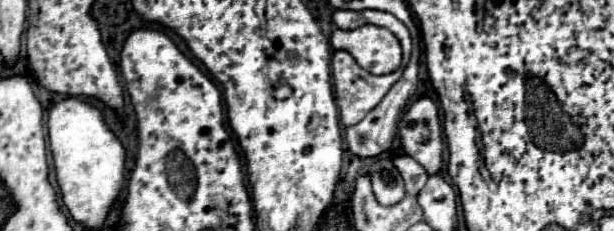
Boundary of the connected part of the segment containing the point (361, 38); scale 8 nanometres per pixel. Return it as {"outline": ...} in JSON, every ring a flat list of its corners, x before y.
{"outline":[[365,24,355,30,333,30,331,34,333,50,349,52,355,62,373,72,373,74,389,74,401,64,401,44,393,32,381,26]]}

